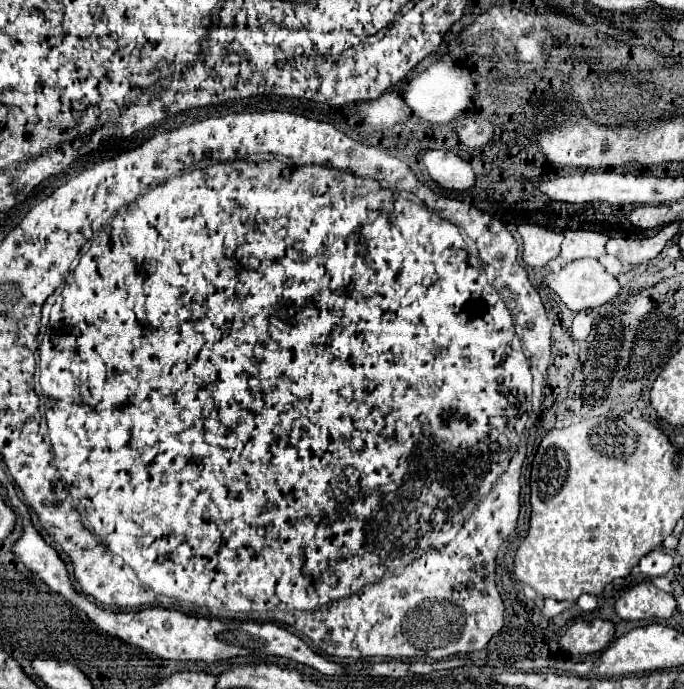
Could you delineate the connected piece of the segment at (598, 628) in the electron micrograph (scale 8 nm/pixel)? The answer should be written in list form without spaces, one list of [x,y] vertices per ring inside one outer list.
[[[604,619],[576,621],[560,639],[560,645],[572,655],[594,655],[608,647],[614,637],[614,623]]]

